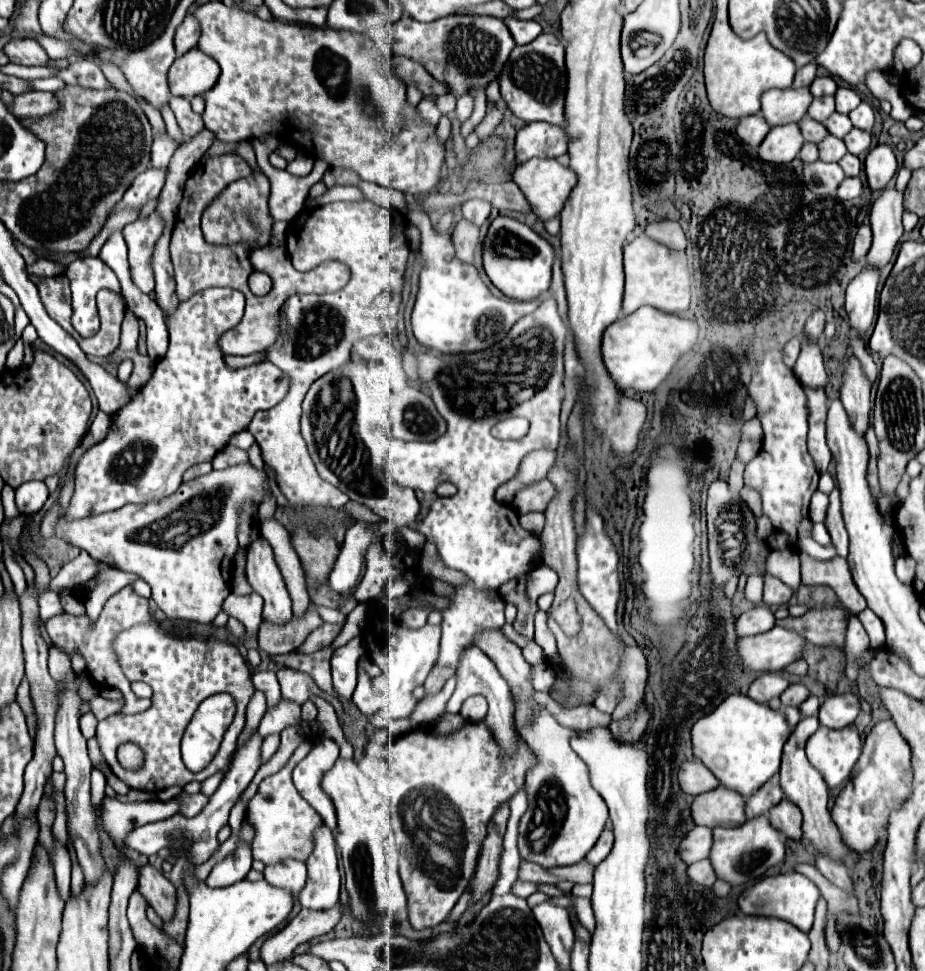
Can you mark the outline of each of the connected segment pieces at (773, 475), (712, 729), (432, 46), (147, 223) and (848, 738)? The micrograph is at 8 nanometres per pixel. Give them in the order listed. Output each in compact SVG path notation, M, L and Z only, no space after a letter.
M768 350L764 360L748 386L748 394L754 398L758 406L758 418L764 428L762 438L762 454L754 458L744 472L744 482L756 488L762 494L764 514L772 520L776 530L782 530L790 536L790 542L808 552L812 558L830 560L836 556L836 548L820 546L810 538L812 522L808 516L808 504L812 492L818 488L818 470L814 460L806 448L808 434L808 406L804 386L796 380L794 372L782 362L780 350Z
M732 694L692 726L692 752L724 788L748 798L780 770L782 746L788 736L790 728L782 712L758 704L748 696Z
M452 14L432 22L418 22L410 16L404 16L396 24L402 26L394 26L394 52L420 62L436 80L446 82L454 96L496 80L500 68L516 46L506 24L492 16Z
M156 210L146 218L138 218L136 222L126 224L122 230L128 244L132 280L144 294L150 294L154 290L154 276L148 264L148 256L152 254L152 248L162 230L164 230L164 222L160 220Z
M854 724L842 730L820 726L806 742L806 756L822 774L828 788L836 788L848 780L860 752L862 740Z

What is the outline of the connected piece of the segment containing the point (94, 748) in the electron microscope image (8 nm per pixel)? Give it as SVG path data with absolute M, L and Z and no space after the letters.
M90 738L90 740L88 740L88 756L90 756L94 768L98 768L100 764L106 766L106 760L104 760L104 756L102 756L102 752L100 752L100 746L98 746L98 740L96 740L96 738Z

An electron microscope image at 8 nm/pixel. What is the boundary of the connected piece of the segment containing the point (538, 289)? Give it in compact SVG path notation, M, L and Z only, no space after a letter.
M496 216L490 222L486 238L482 242L482 268L490 278L490 282L504 296L524 302L544 296L550 288L552 262L554 262L554 248L526 224L508 216Z

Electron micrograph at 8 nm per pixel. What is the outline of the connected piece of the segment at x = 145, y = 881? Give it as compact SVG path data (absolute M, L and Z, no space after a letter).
M150 864L140 868L138 890L154 908L154 912L162 918L162 922L170 922L176 910L176 888Z

